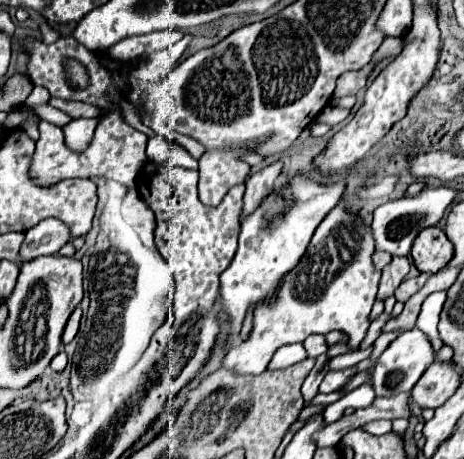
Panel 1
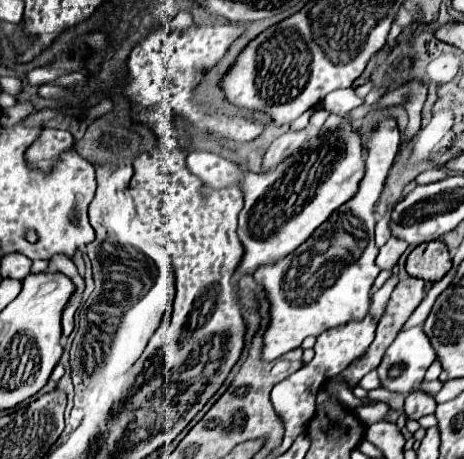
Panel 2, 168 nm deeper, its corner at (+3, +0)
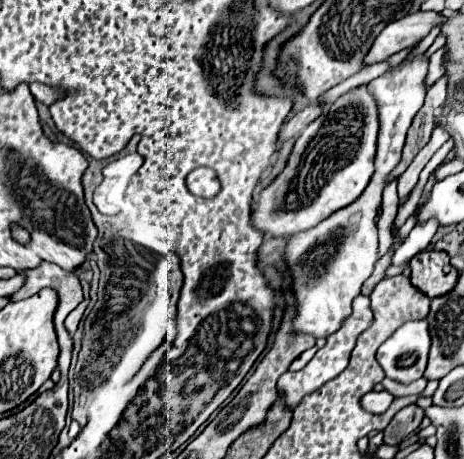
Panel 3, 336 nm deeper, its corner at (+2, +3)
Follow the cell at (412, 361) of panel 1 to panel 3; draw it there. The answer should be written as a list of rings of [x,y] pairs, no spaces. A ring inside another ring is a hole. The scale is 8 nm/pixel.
[[[427,320],[401,324],[377,350],[377,362],[387,378],[409,384],[419,380],[427,366],[431,338]]]

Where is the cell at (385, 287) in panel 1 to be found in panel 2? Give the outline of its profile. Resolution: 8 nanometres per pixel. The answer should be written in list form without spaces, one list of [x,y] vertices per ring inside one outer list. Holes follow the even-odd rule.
[[[390,237],[390,239],[388,239],[388,243],[380,249],[378,259],[376,259],[376,265],[378,265],[380,269],[392,271],[392,269],[396,267],[398,259],[404,255],[404,251],[406,251],[406,249],[408,249],[408,247],[404,247],[404,245],[402,245],[402,241],[396,241],[394,237]]]

